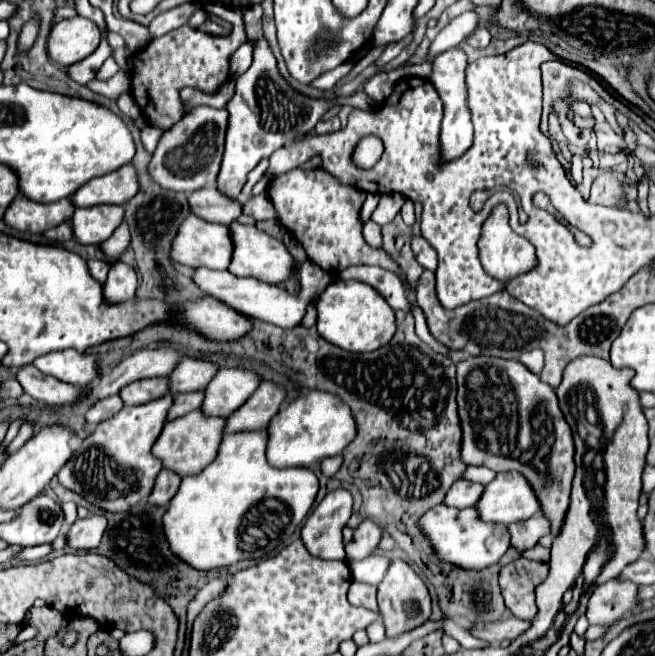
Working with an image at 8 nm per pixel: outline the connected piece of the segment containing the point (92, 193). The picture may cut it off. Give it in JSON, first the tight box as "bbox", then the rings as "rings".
{"bbox":[71,164,139,208],"rings":[[[125,164],[115,172],[91,178],[71,196],[71,202],[75,208],[89,208],[95,204],[123,204],[133,198],[137,190],[139,182],[135,168],[131,164]]]}

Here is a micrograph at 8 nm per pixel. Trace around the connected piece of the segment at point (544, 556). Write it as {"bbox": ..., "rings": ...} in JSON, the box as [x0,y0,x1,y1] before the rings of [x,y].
{"bbox":[522,543,550,563],"rings":[[[538,543],[533,548],[523,552],[522,556],[528,560],[548,563],[550,560],[550,548],[543,547]]]}

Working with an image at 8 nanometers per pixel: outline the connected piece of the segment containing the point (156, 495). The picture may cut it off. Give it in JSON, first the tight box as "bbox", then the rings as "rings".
{"bbox":[147,470,181,506],"rings":[[[161,470],[147,502],[153,502],[153,506],[165,506],[175,496],[179,484],[181,484],[181,478],[177,474],[173,474],[169,470]]]}

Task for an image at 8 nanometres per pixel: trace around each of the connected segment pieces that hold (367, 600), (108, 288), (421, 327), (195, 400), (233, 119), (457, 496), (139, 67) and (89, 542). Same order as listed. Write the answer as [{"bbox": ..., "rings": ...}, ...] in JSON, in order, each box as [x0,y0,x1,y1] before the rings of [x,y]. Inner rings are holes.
[{"bbox":[349,580,379,612],"rings":[[[353,580],[353,584],[351,584],[351,588],[349,588],[349,602],[351,602],[351,604],[359,604],[361,608],[379,612],[379,610],[377,610],[375,588],[373,588],[373,586],[367,586],[367,584],[361,584],[361,582],[355,582],[355,580]]]},{"bbox":[105,262,137,302],"rings":[[[115,262],[109,270],[105,282],[105,300],[107,302],[125,302],[135,298],[137,290],[137,272],[129,264]]]},{"bbox":[413,308,451,356],"rings":[[[415,308],[413,314],[415,314],[415,330],[417,330],[417,336],[419,336],[429,348],[437,350],[437,354],[451,356],[451,350],[449,350],[447,346],[441,346],[441,344],[431,336],[431,332],[429,332],[429,328],[427,328],[427,322],[425,322],[425,316],[423,316],[423,310],[421,310],[421,308]]]},{"bbox":[167,390,203,420],"rings":[[[203,390],[199,392],[189,392],[189,394],[177,394],[173,398],[173,404],[167,412],[167,420],[173,420],[173,418],[179,418],[179,416],[185,416],[189,412],[193,412],[195,408],[201,406],[201,400],[203,400]]]},{"bbox":[217,6,345,198],"rings":[[[249,6],[245,12],[247,18],[247,36],[255,40],[253,64],[251,68],[235,80],[235,96],[229,100],[229,128],[227,128],[227,144],[221,162],[221,170],[217,176],[217,188],[221,194],[229,194],[229,198],[239,198],[247,174],[259,164],[261,158],[271,156],[277,148],[291,142],[297,136],[307,134],[315,128],[317,120],[333,106],[333,102],[345,102],[345,98],[335,100],[311,100],[299,92],[295,92],[277,72],[275,56],[271,54],[263,30],[261,30],[261,6]]]},{"bbox":[445,480,483,508],"rings":[[[457,480],[445,494],[445,506],[453,506],[453,508],[469,508],[473,506],[479,496],[483,492],[481,484],[473,484],[467,480]]]},{"bbox":[131,2,247,130],"rings":[[[219,2],[211,4],[209,8],[217,16],[231,22],[233,32],[229,36],[213,36],[191,26],[181,26],[163,34],[161,38],[153,38],[131,60],[131,96],[135,98],[137,106],[141,108],[151,126],[167,130],[173,122],[177,122],[183,116],[183,112],[179,112],[179,90],[183,86],[197,88],[205,94],[215,94],[219,86],[223,86],[229,80],[229,58],[247,40],[243,12],[235,8],[225,8]]]},{"bbox":[65,514,107,550],"rings":[[[91,514],[83,520],[75,520],[65,532],[67,546],[73,550],[93,550],[101,542],[105,528],[107,518],[101,514]]]}]

